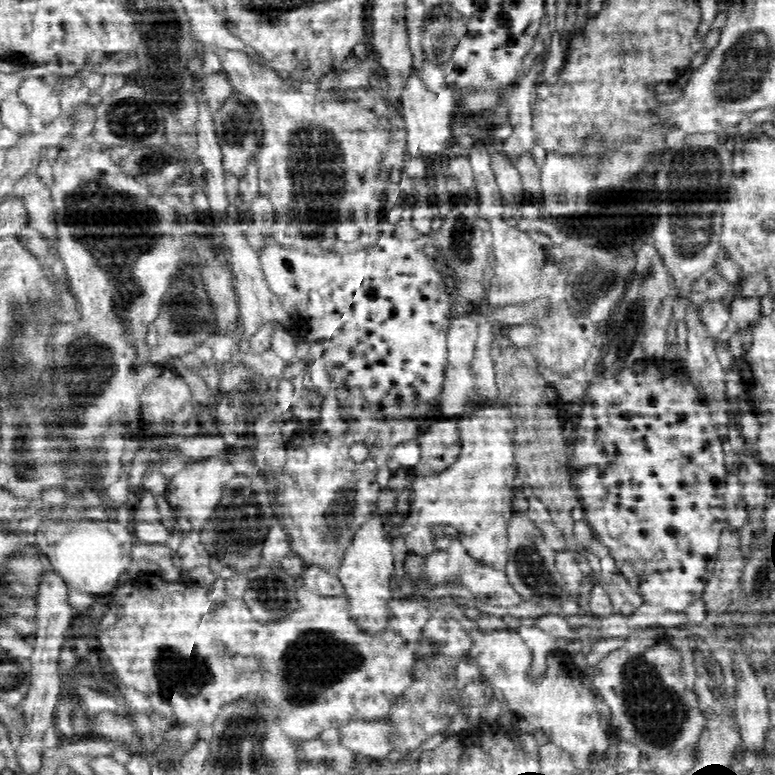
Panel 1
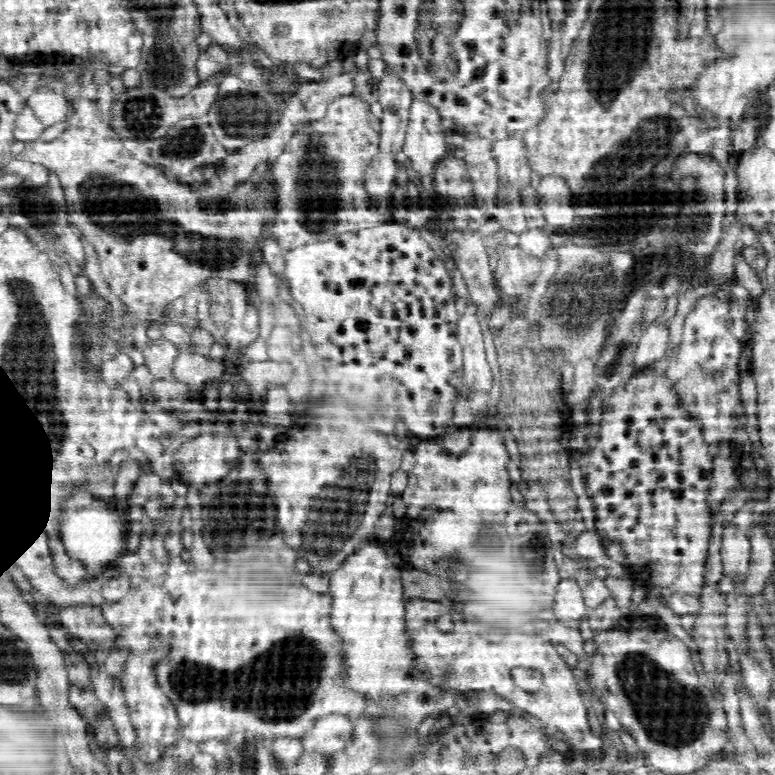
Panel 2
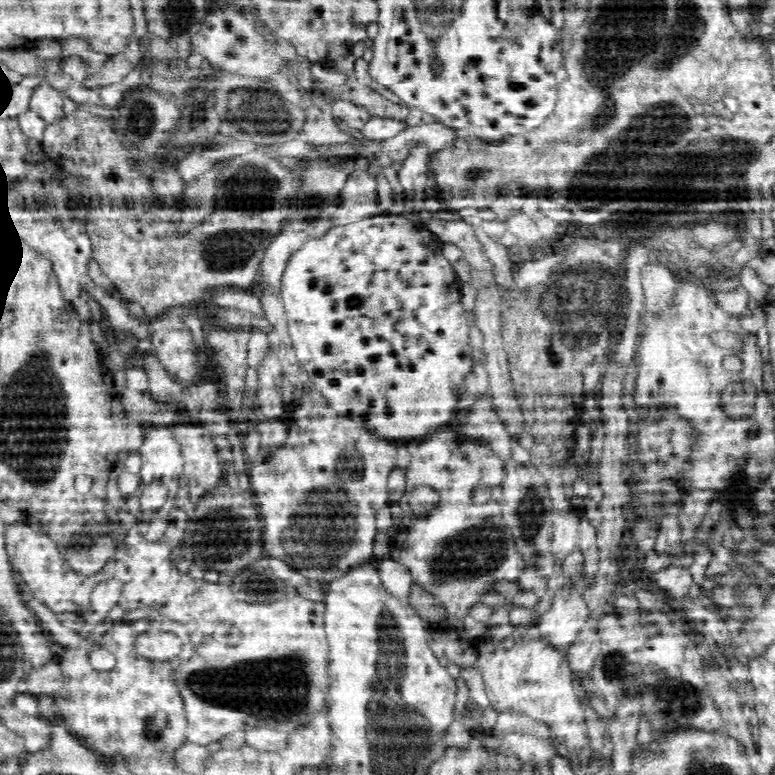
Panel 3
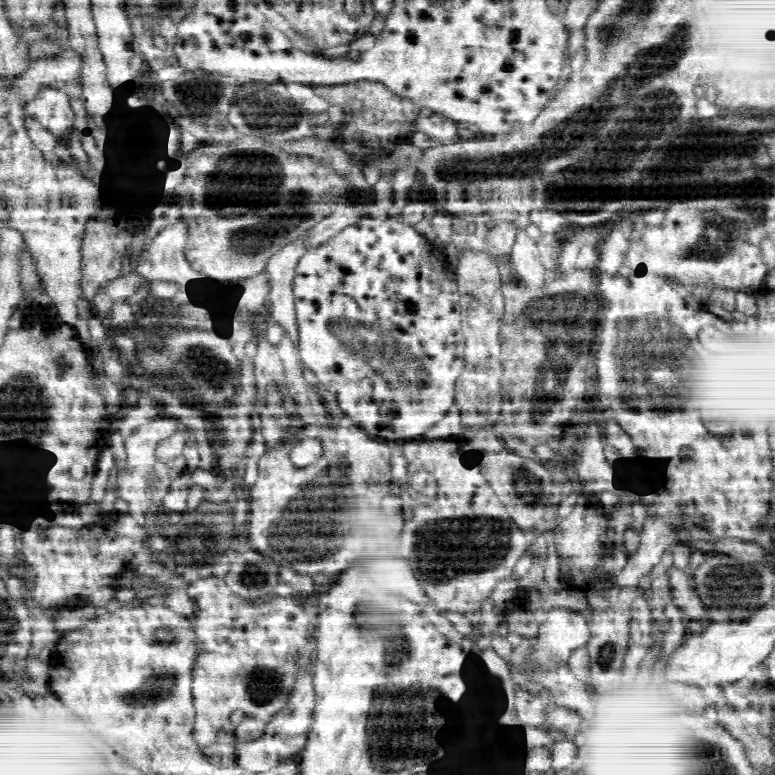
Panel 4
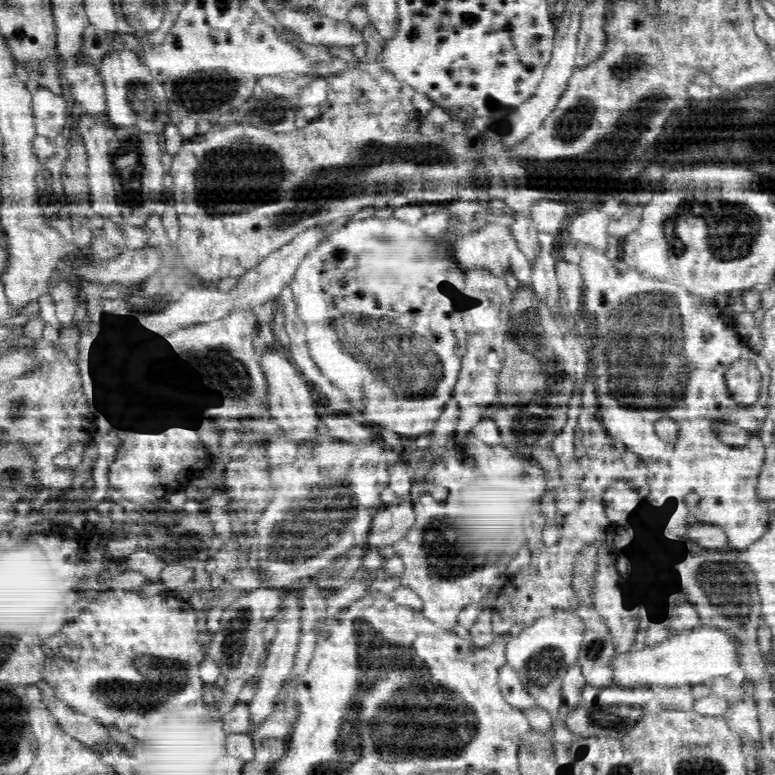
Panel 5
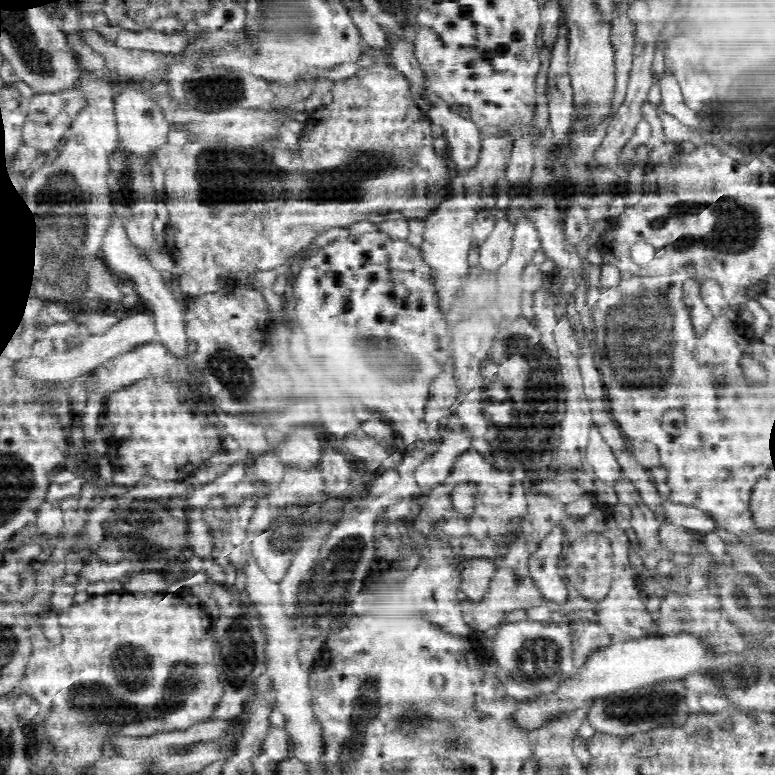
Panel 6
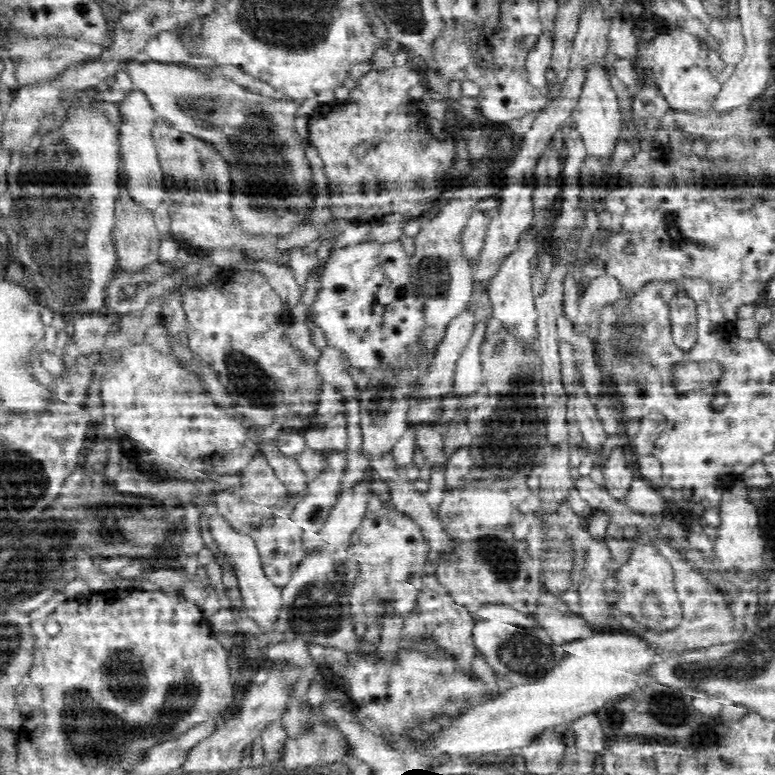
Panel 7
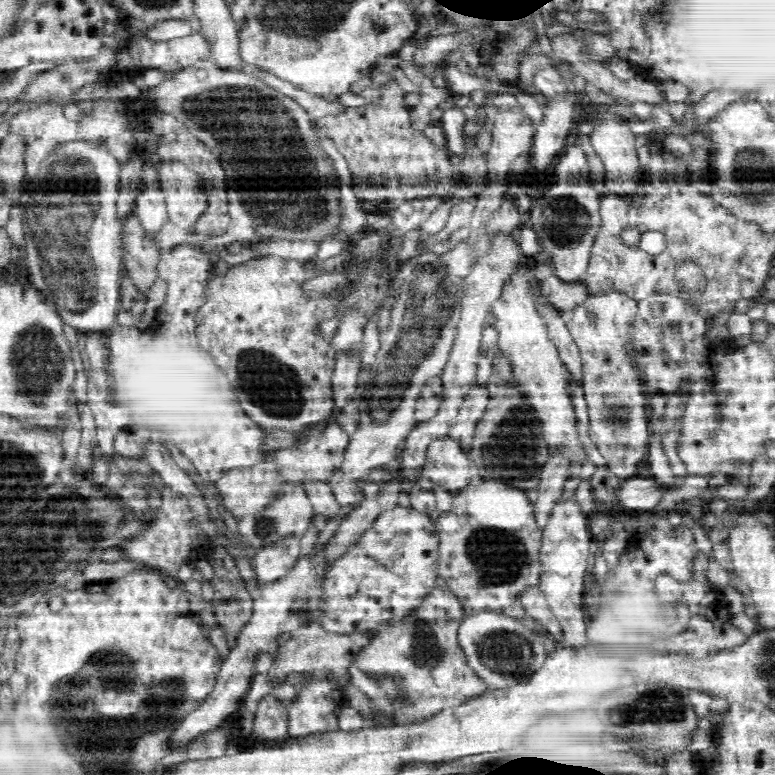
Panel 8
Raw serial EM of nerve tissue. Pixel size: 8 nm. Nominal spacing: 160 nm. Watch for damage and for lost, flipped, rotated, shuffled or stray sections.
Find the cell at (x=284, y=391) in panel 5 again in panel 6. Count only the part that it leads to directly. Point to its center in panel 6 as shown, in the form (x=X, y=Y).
(x=303, y=451)

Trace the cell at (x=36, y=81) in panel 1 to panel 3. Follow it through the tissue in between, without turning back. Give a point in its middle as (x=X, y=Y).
(x=48, y=102)

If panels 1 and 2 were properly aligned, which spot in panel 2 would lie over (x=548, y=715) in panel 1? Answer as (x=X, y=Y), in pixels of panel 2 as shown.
(x=545, y=718)

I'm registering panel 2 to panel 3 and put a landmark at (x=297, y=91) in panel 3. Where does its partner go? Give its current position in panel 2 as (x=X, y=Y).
(x=294, y=89)

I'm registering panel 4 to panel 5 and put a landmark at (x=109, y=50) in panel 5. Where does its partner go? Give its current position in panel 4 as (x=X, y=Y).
(x=116, y=48)

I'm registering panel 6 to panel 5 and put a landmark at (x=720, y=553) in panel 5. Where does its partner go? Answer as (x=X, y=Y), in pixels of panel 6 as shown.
(x=730, y=548)

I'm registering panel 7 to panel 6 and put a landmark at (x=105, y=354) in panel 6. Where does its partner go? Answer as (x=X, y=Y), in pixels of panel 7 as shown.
(x=101, y=348)

